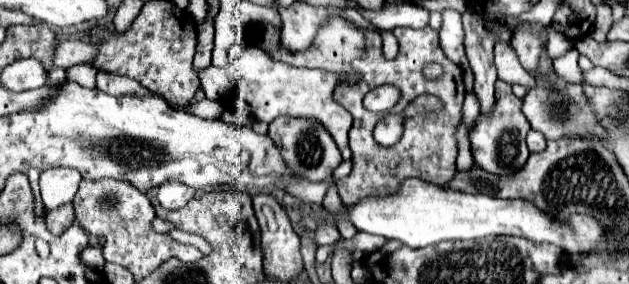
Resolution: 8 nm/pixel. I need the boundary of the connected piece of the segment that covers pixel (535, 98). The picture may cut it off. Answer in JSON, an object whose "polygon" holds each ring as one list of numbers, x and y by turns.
{"polygon":[[578,84,564,86,556,92,548,90,546,86,530,88,522,100,522,112,528,118,532,130,542,132,546,140,558,140,562,136,580,136,580,138,598,138,598,140,606,138,606,132,600,126,598,116,592,112,588,98,582,92,582,86]]}

